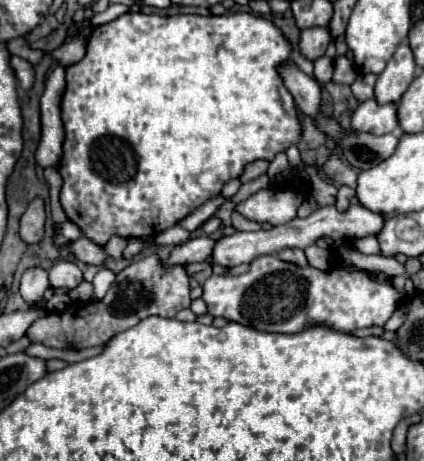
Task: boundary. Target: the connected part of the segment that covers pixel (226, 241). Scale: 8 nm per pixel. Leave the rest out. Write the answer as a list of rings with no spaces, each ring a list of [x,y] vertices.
[[[327,205],[327,207],[317,209],[315,213],[311,213],[305,219],[297,217],[289,223],[271,227],[269,231],[265,231],[265,229],[259,229],[259,231],[253,231],[253,233],[235,231],[233,235],[225,235],[215,243],[211,259],[213,259],[213,265],[235,267],[235,265],[241,265],[241,263],[251,263],[253,259],[257,259],[261,255],[277,255],[283,249],[307,249],[307,247],[315,245],[315,241],[321,239],[321,237],[329,237],[329,239],[335,239],[335,241],[345,239],[345,237],[351,237],[351,239],[361,239],[361,237],[369,237],[369,235],[377,237],[381,233],[383,225],[385,225],[383,215],[373,213],[373,211],[369,211],[361,205],[349,205],[349,209],[345,213],[339,213],[335,209],[335,205]]]

